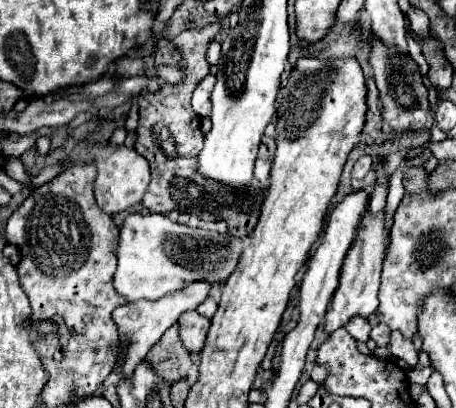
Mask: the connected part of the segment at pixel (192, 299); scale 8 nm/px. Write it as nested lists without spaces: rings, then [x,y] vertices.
[[[200,281],[200,283],[188,283],[188,287],[184,287],[184,291],[176,291],[176,293],[166,295],[166,297],[162,297],[162,299],[158,299],[158,301],[144,301],[144,299],[142,299],[142,301],[138,301],[138,303],[126,303],[126,305],[118,307],[118,309],[112,313],[112,317],[114,317],[116,325],[118,325],[118,329],[120,329],[124,335],[130,337],[128,359],[126,359],[126,363],[124,363],[124,375],[132,375],[136,363],[146,357],[146,353],[150,351],[150,347],[164,335],[164,331],[166,331],[168,327],[172,327],[172,325],[180,319],[182,313],[196,309],[196,307],[208,297],[208,293],[210,293],[208,283]]]

